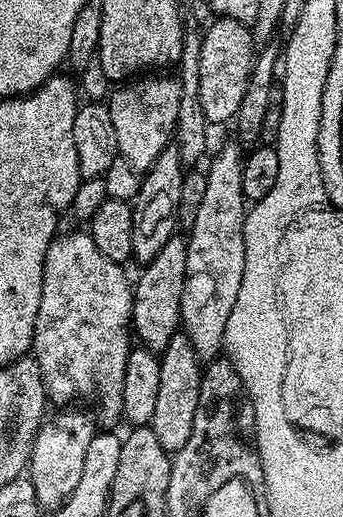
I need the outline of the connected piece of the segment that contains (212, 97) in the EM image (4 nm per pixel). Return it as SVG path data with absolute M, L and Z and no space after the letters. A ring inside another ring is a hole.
M217 18L203 30L202 52L199 53L199 102L202 104L203 115L209 124L215 122L232 123L239 112L239 104L243 104L243 92L247 92L249 77L253 71L255 43L253 31L239 20Z

